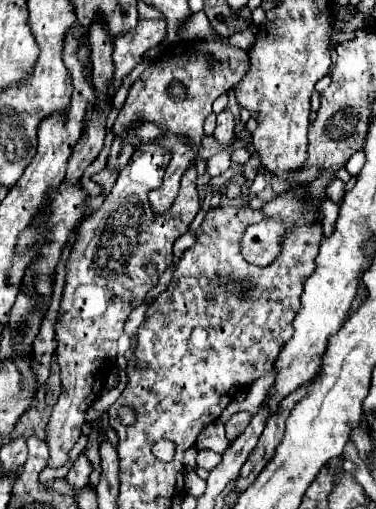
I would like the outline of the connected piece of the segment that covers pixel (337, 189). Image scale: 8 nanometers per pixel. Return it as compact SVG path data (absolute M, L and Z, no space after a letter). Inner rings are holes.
M339 178L331 180L329 186L327 186L327 198L333 200L333 202L339 202L339 200L343 198L343 194L345 194L345 192L343 192L343 186L345 186L345 184L343 184Z

